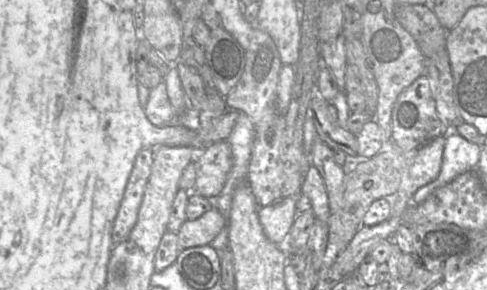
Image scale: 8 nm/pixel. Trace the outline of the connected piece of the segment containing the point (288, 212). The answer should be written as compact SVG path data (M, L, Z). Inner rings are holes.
M287 197L270 205L259 207L259 221L267 238L284 245L296 217L297 197Z

